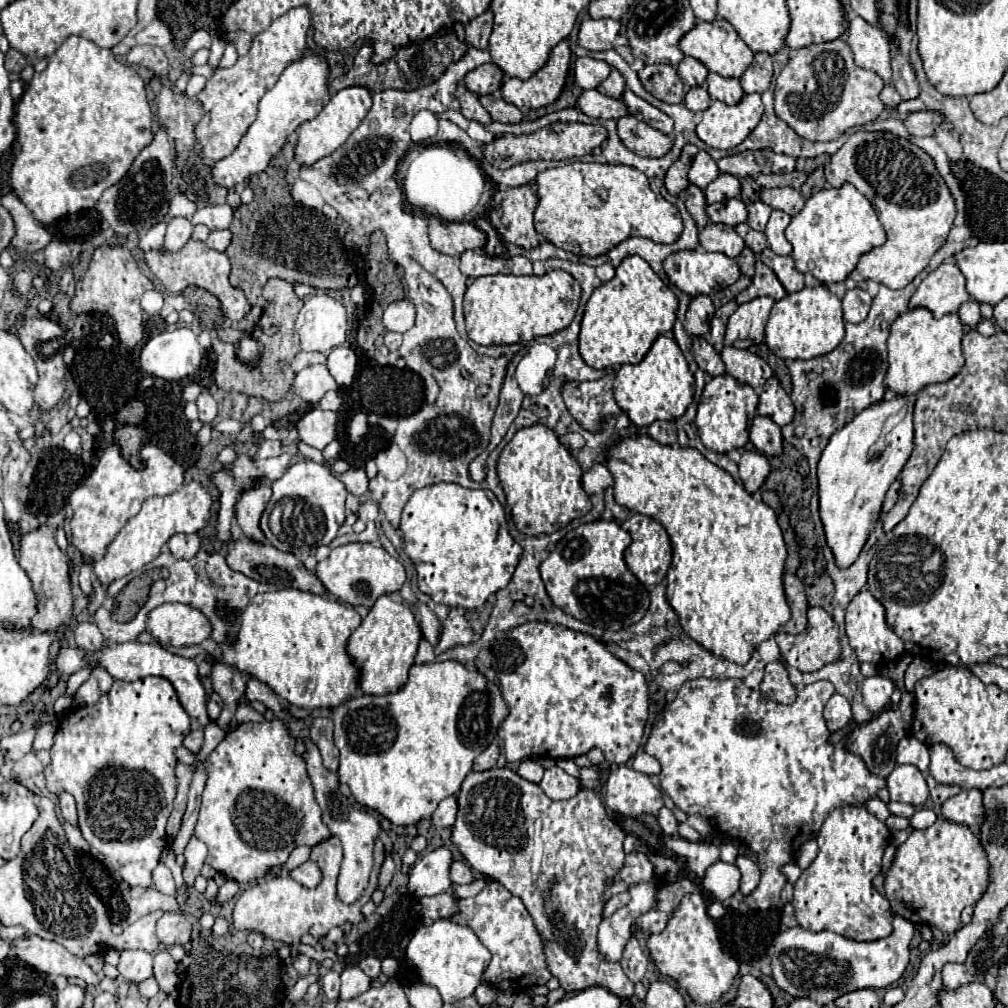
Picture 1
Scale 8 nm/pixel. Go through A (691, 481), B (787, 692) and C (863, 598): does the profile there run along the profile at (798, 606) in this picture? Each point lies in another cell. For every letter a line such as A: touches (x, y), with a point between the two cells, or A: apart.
A: touches (787, 601)
B: apart
C: apart

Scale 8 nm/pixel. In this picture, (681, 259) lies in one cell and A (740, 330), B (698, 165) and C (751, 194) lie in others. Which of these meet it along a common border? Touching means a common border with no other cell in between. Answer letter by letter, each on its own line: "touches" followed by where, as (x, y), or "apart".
A: apart
B: apart
C: apart

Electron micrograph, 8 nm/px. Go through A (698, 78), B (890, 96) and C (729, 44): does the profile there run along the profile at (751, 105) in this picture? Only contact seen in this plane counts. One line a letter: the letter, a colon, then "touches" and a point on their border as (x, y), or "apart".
A: apart
B: apart
C: apart

